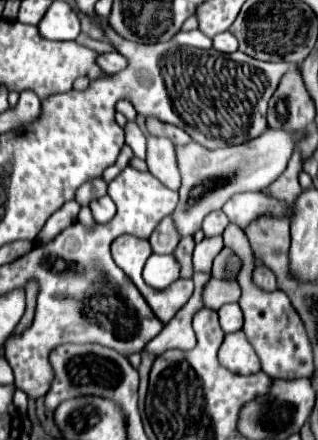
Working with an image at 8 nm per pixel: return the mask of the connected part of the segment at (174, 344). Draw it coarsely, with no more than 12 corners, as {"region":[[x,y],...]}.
{"region":[[195,273],[195,291],[147,351],[193,347],[193,315],[203,309],[209,273]]}

